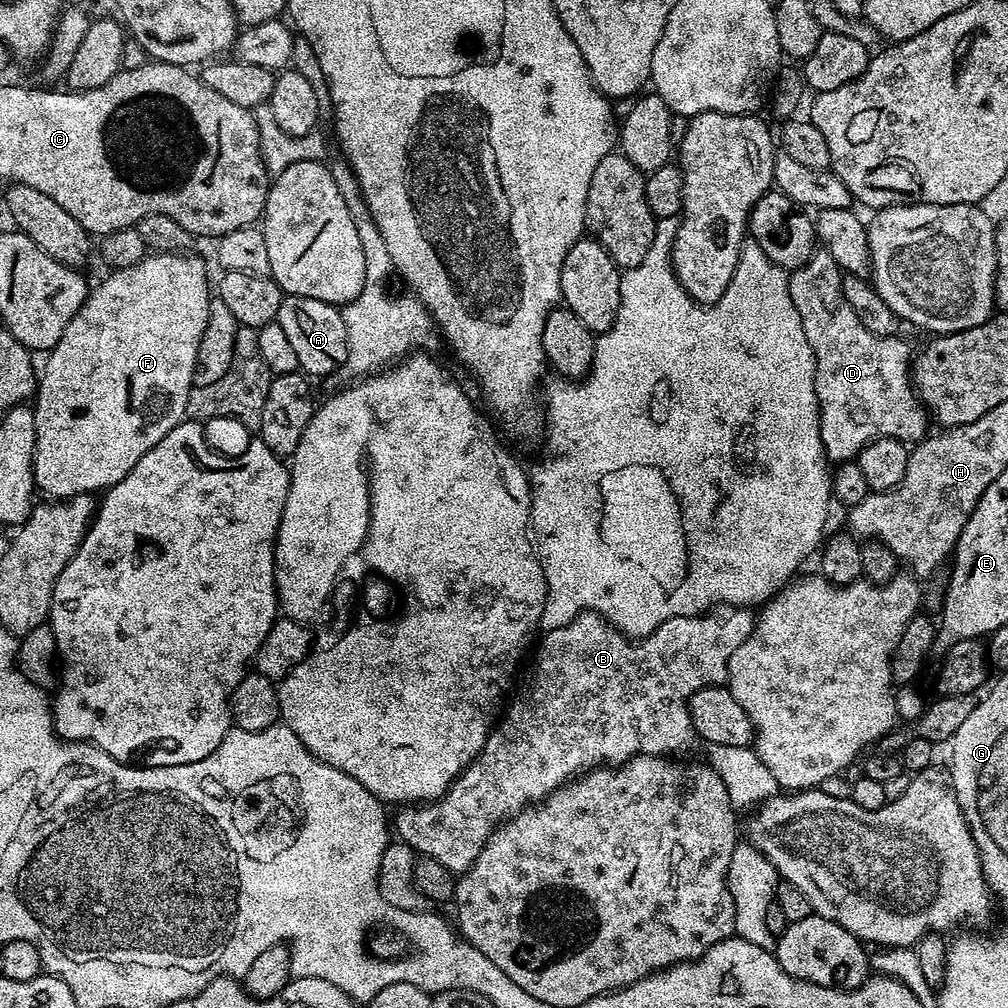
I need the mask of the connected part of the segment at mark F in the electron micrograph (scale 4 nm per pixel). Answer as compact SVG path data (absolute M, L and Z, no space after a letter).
M164 250L159 254L145 255L143 260L139 260L136 264L129 268L118 268L109 271L108 277L101 282L100 285L93 287L88 293L88 297L84 299L84 305L78 310L78 314L74 314L74 318L70 322L70 326L66 326L66 330L62 334L62 338L56 345L47 353L44 368L42 364L42 371L38 376L38 387L34 393L34 411L36 413L36 463L34 465L34 484L37 489L40 488L45 492L45 497L55 498L57 501L64 502L74 496L83 496L85 494L96 494L101 490L107 490L112 485L122 482L126 478L126 474L130 474L130 470L134 470L134 466L142 458L142 454L146 454L154 446L158 446L158 442L162 442L162 438L166 434L170 434L170 430L174 430L174 426L178 426L180 421L185 419L184 411L186 410L186 402L188 395L192 392L194 387L194 377L196 375L196 355L198 354L198 342L204 333L204 327L208 321L208 306L210 303L210 295L208 296L208 280L204 277L204 264L196 256L175 256L175 251Z

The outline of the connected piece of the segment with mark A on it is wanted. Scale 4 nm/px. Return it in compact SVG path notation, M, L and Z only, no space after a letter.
M285 295L278 306L275 324L282 326L287 340L298 354L300 368L309 377L328 376L339 369L348 357L348 339L343 311L335 304L327 304L318 298Z

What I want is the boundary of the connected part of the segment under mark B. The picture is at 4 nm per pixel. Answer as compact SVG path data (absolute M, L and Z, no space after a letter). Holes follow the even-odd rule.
M720 606L715 610L709 610L699 616L675 616L660 623L649 636L642 636L639 639L629 638L624 633L619 632L607 623L602 616L595 614L581 614L566 626L561 628L549 628L543 633L540 640L540 649L536 652L536 661L532 664L532 673L528 676L528 681L524 684L524 689L520 692L520 697L507 705L506 711L499 717L498 723L488 734L488 741L484 744L484 751L476 757L475 761L468 765L466 771L453 783L452 787L444 793L442 799L435 806L405 807L396 816L396 828L400 831L399 839L403 843L409 844L413 852L424 858L431 858L442 862L448 871L453 874L463 874L468 867L478 858L480 847L487 842L490 833L493 831L494 823L492 819L496 816L496 808L519 809L527 800L540 802L549 794L556 791L566 781L575 777L577 773L585 767L587 760L600 760L596 762L607 762L609 765L617 765L619 762L631 760L633 756L641 754L646 756L659 756L661 754L676 754L694 740L692 731L692 719L688 717L687 699L699 688L711 688L720 686L728 678L728 660L732 657L734 650L738 648L745 636L752 631L754 623L753 613L748 613L749 609L744 606ZM444 827L452 828L449 832L444 832Z

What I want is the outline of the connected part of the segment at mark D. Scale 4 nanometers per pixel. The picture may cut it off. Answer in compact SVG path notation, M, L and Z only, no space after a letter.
M813 255L803 268L791 273L788 289L816 359L820 437L825 457L829 461L848 462L865 444L871 444L881 436L892 436L905 442L925 439L929 417L910 379L913 356L907 342L899 340L896 334L879 336L866 330L866 326L858 322L858 314L854 314L844 301L836 272L838 265L832 256Z

